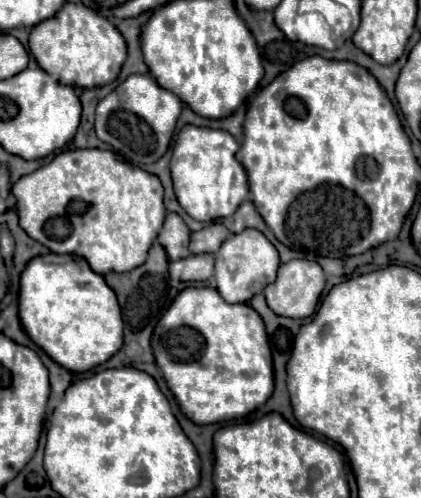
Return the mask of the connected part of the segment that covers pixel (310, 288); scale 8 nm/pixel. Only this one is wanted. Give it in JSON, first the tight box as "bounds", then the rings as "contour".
{"bounds":[264,259,326,319],"contour":[[[292,259],[292,261],[280,265],[276,281],[270,283],[270,285],[266,285],[264,295],[266,295],[268,307],[270,307],[274,313],[284,315],[284,317],[302,319],[302,317],[308,317],[308,315],[312,315],[312,313],[316,311],[318,299],[320,299],[320,295],[322,295],[322,291],[324,291],[324,283],[326,283],[324,271],[322,271],[322,267],[320,267],[316,261]]]}

